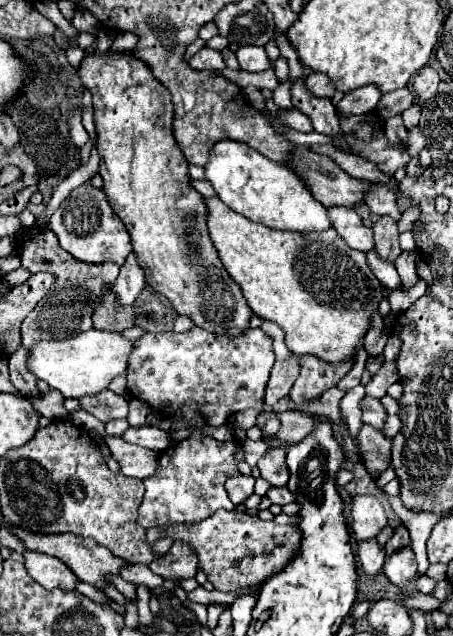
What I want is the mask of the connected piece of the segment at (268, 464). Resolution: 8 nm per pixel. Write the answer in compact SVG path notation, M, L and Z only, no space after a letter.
M269 448L265 456L259 460L259 470L271 486L285 486L289 480L285 448Z

